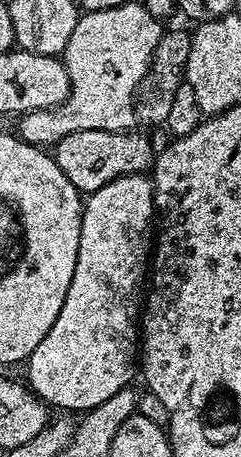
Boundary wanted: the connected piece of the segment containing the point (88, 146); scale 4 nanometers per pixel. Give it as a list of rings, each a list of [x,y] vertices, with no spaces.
[[[85,129],[81,133],[69,133],[61,137],[59,142],[54,144],[53,154],[61,173],[69,177],[69,181],[80,193],[90,193],[101,189],[101,185],[109,185],[117,177],[126,175],[142,175],[152,170],[156,148],[151,148],[151,143],[143,135],[135,135],[134,130],[129,131],[102,131],[101,129]]]

